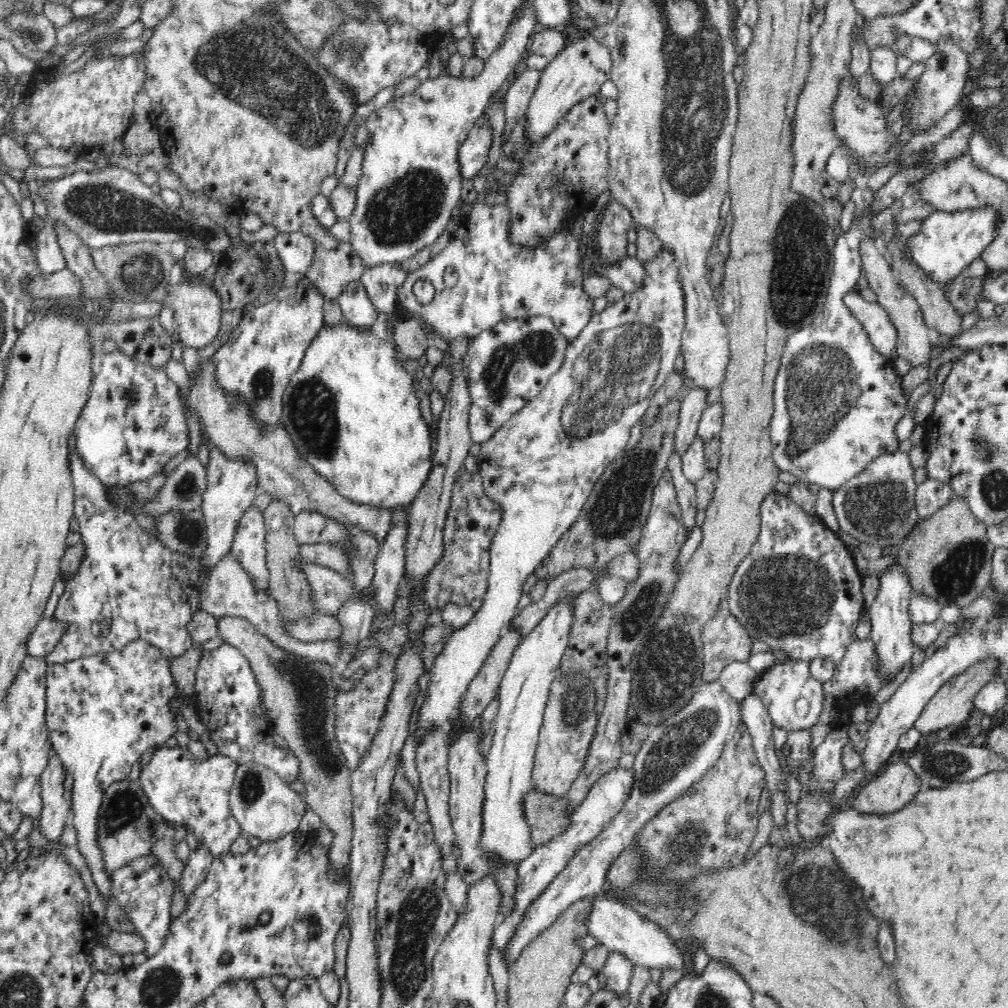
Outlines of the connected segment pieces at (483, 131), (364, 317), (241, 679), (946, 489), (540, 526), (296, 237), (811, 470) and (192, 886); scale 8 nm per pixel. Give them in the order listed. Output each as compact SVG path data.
M474 127L458 150L458 163L462 178L472 179L487 164L492 148L492 129Z
M361 280L350 282L337 299L337 304L340 306L344 322L355 328L371 329L378 317L378 312L367 296Z
M225 642L217 649L203 650L196 669L193 699L199 718L218 747L218 754L232 758L238 766L254 762L271 769L290 785L300 777L298 757L276 746L267 723L262 720L260 694L248 659L235 646Z
M928 477L917 486L915 492L916 508L921 520L931 517L954 495L953 488L946 482Z
M663 246L660 253L654 259L649 260L648 263L644 263L643 268L645 269L645 277L641 288L638 291L624 294L620 301L609 304L603 312L592 314L592 319L588 322L584 330L580 332L580 335L575 337L567 345L563 365L560 366L558 372L552 374L548 379L544 390L538 394L537 398L528 402L527 406L524 406L519 412L514 413L504 423L504 426L501 426L486 442L480 445L481 449L479 456L477 456L477 466L479 467L479 473L482 477L484 492L494 502L499 502L503 510L502 520L498 525L496 535L493 537L489 548L488 588L486 594L484 594L481 607L474 612L474 618L472 618L466 626L454 629L452 636L445 641L445 647L442 649L441 653L434 658L434 664L432 664L432 669L429 671L425 701L422 703L421 709L419 710L416 748L420 746L420 739L424 738L426 734L430 734L430 731L433 731L436 727L446 727L448 725L450 718L454 716L456 708L461 704L461 700L467 692L469 682L478 674L480 667L490 654L491 648L496 644L496 641L500 639L500 636L506 631L506 628L508 628L512 617L519 612L516 607L518 606L518 599L523 593L522 585L524 584L524 580L528 578L528 575L535 572L535 568L550 554L552 547L560 541L560 538L570 526L572 526L573 522L576 522L577 516L580 514L584 503L588 500L592 490L594 490L596 481L602 476L606 467L621 454L624 448L626 448L628 438L630 438L630 430L632 430L632 427L638 420L643 418L644 413L648 411L651 399L661 388L660 386L664 384L666 377L675 370L674 364L676 364L676 358L678 358L678 354L680 354L681 351L681 335L684 333L684 326L686 326L686 306L684 303L680 271L678 271L678 265L676 265L674 255L672 255L671 250L665 248L665 246Z
M279 232L272 241L286 271L306 275L315 260L313 238L302 232Z
M960 123L951 134L942 138L929 150L927 157L921 165L908 165L895 173L889 181L873 192L872 206L868 212L862 212L855 216L847 233L842 232L835 240L834 261L829 290L824 309L820 315L812 320L809 326L793 333L786 342L784 354L780 358L780 368L776 375L773 391L774 413L770 420L769 435L772 441L772 458L780 471L794 474L800 481L818 484L821 488L834 490L846 484L853 476L856 476L864 467L880 455L890 454L899 450L898 437L896 437L896 424L905 416L909 396L906 396L900 382L902 376L896 374L891 366L891 360L882 356L868 339L866 330L856 319L856 316L844 305L844 296L848 292L855 291L858 280L863 273L861 266L860 245L862 237L870 232L871 220L876 213L891 207L894 200L906 192L911 191L910 184L920 182L924 176L928 176L934 168L948 164L962 154L969 152L968 142L974 134L974 125Z
M199 842L196 850L191 850L180 881L181 890L184 892L186 898L194 890L198 890L200 884L204 883L213 857L210 849L202 842Z

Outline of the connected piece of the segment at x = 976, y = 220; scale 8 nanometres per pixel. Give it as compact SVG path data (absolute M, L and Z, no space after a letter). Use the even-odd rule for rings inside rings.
M980 207L959 210L953 213L934 211L925 218L921 229L906 239L909 258L924 273L940 286L950 286L962 274L966 266L980 259L994 238L996 238L998 215L994 207Z

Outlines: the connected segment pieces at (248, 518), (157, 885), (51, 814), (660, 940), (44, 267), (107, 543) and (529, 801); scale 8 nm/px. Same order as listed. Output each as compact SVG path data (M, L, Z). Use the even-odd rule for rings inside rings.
M254 504L240 517L230 555L245 569L259 599L268 597L269 570L266 562L263 512Z
M148 854L128 862L121 870L111 876L114 898L120 908L129 916L135 930L145 940L143 953L147 958L156 954L169 936L172 922L170 904L172 904L173 882L164 865L153 854Z
M51 754L41 774L41 801L43 810L38 828L48 840L60 841L62 830L70 821L70 804L64 800L64 781L68 775L60 757Z
M604 894L596 895L590 900L592 908L588 914L589 933L609 951L626 955L628 961L644 968L680 968L684 966L684 956L676 942L658 925L658 923L640 915L628 904L622 904L617 899L608 898Z
M41 197L33 202L34 217L39 217L44 223L43 229L40 229L30 241L38 267L42 273L50 275L60 270L67 269L66 260L63 258L60 243L56 239L54 231L54 221L50 220L47 214L46 204Z
M70 453L69 463L75 494L73 516L78 518L82 544L85 545L84 560L80 562L75 576L66 581L64 593L58 601L54 617L62 624L66 623L66 628L56 648L45 656L45 662L64 664L98 653L122 650L137 640L152 643L168 660L184 654L194 642L188 633L188 623L192 614L201 608L200 585L204 576L200 575L200 561L185 552L176 552L164 546L160 540L140 528L134 515L113 506L107 499L105 485L88 470L78 454Z
M532 788L526 795L524 808L532 831L532 845L538 846L550 842L572 824L572 815L566 815L567 794L564 794L564 797L552 797L551 794L534 791Z

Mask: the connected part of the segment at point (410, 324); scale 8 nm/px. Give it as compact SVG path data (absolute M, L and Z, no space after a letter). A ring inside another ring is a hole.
M412 317L399 320L393 330L393 343L401 358L418 360L426 354L430 345L423 326L416 323Z

